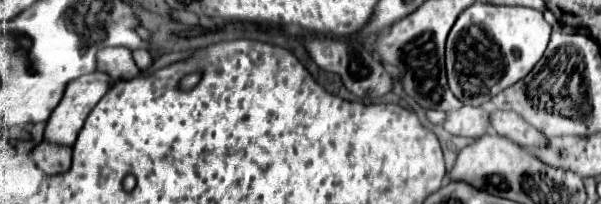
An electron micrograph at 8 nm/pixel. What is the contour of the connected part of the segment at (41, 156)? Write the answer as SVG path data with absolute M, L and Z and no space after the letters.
M42 141L42 143L38 143L38 145L32 149L30 159L32 159L32 161L36 163L36 167L42 169L46 175L64 173L64 171L70 169L72 147Z

